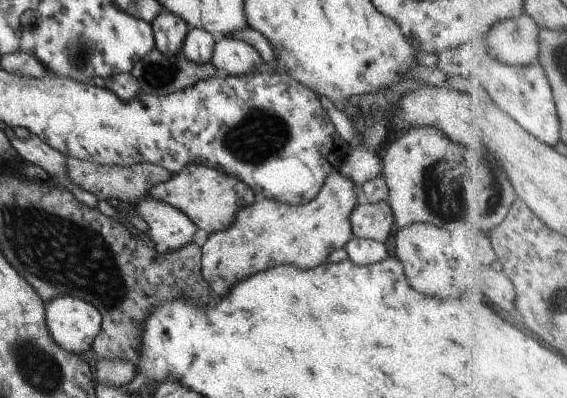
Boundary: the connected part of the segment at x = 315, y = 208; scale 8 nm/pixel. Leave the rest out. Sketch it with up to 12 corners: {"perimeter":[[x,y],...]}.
{"perimeter":[[336,170],[300,205],[239,209],[200,247],[213,299],[277,264],[311,268],[353,236]]}

